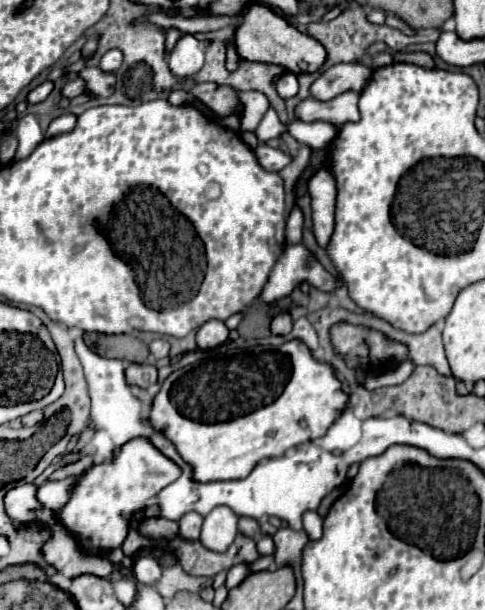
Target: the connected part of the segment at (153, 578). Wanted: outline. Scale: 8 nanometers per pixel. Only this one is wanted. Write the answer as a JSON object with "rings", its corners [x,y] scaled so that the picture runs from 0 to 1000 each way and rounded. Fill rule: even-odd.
{"rings":[[[285,913],[272,933],[276,946],[293,959],[322,959],[322,952],[334,946],[334,930],[318,913]]]}

